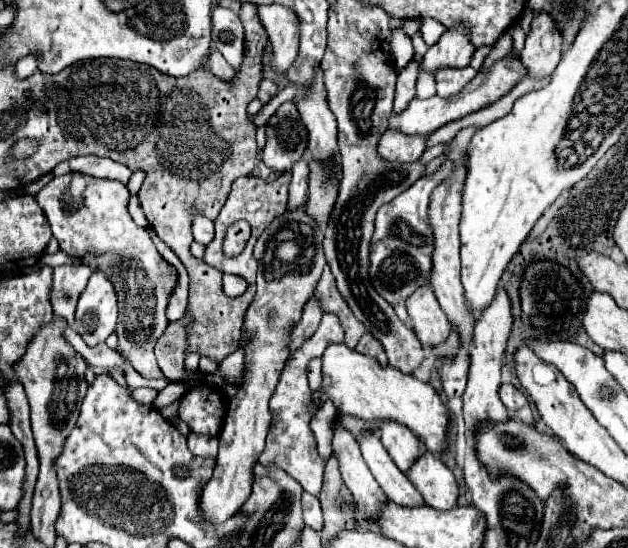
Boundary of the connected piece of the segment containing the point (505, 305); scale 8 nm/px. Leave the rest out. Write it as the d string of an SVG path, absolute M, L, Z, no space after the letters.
M503 286L497 288L497 294L493 298L493 302L481 312L481 316L475 322L475 340L469 346L469 354L471 354L471 366L469 366L469 380L467 380L467 388L463 394L463 414L465 414L465 424L467 424L467 444L473 444L473 434L475 428L479 426L479 422L483 420L497 420L503 422L509 418L507 408L503 406L501 398L499 398L499 386L501 386L501 356L505 352L505 342L511 330L511 300L507 296L507 292L503 290Z

